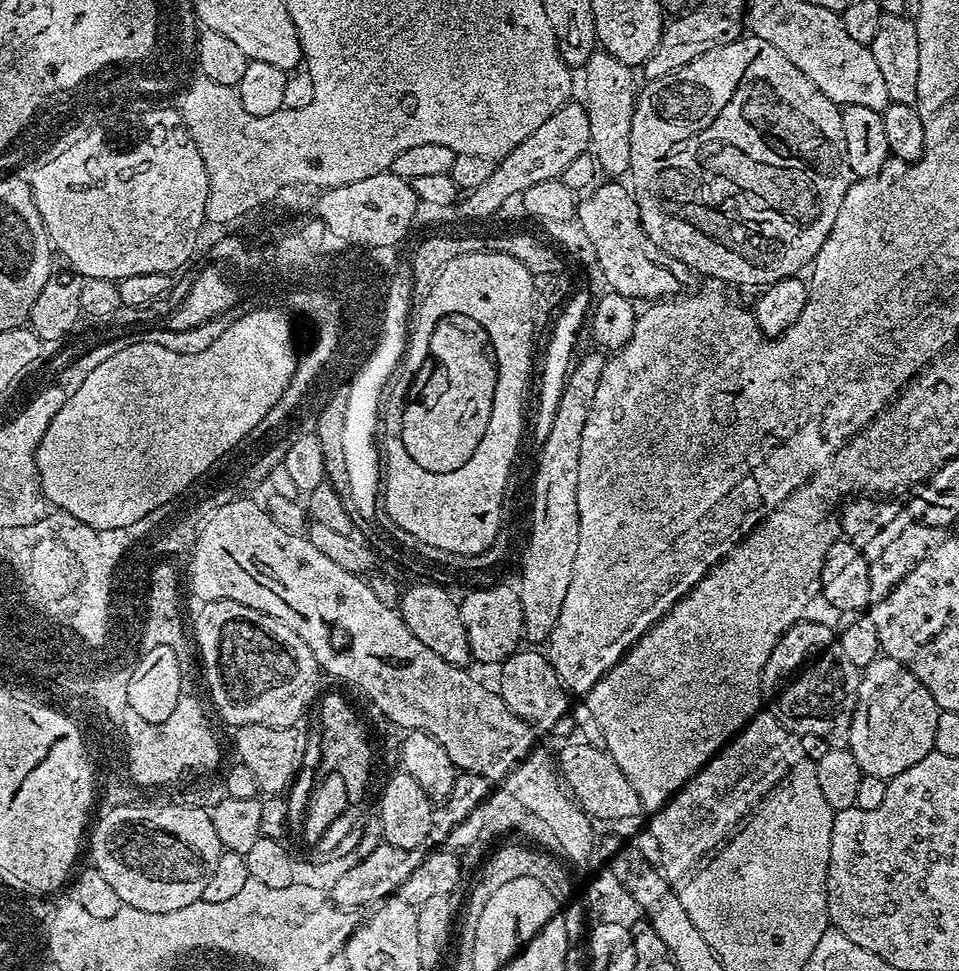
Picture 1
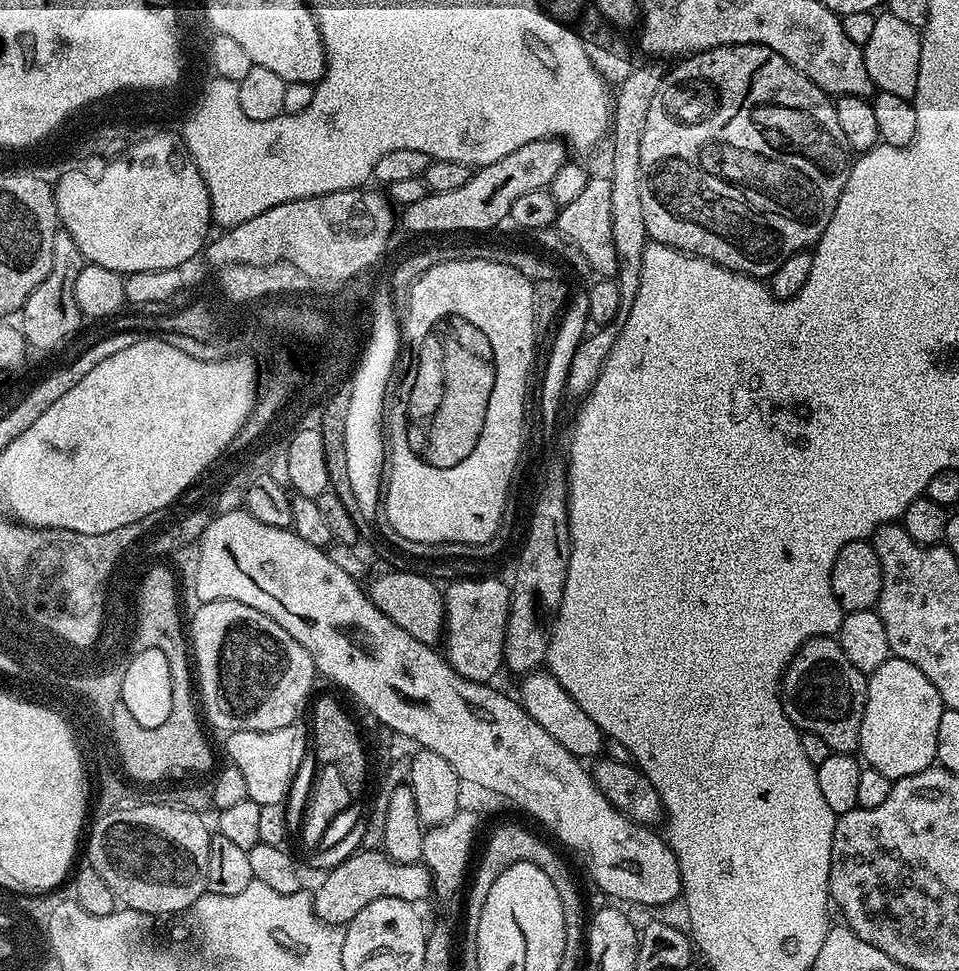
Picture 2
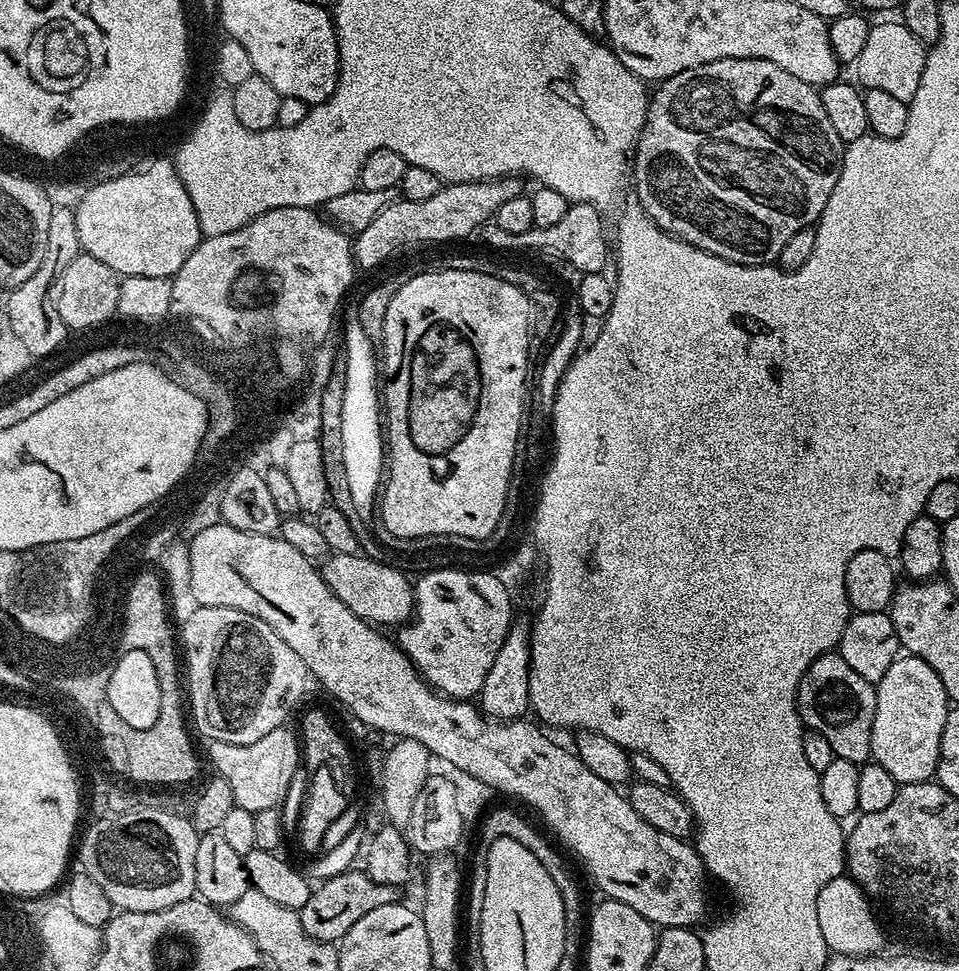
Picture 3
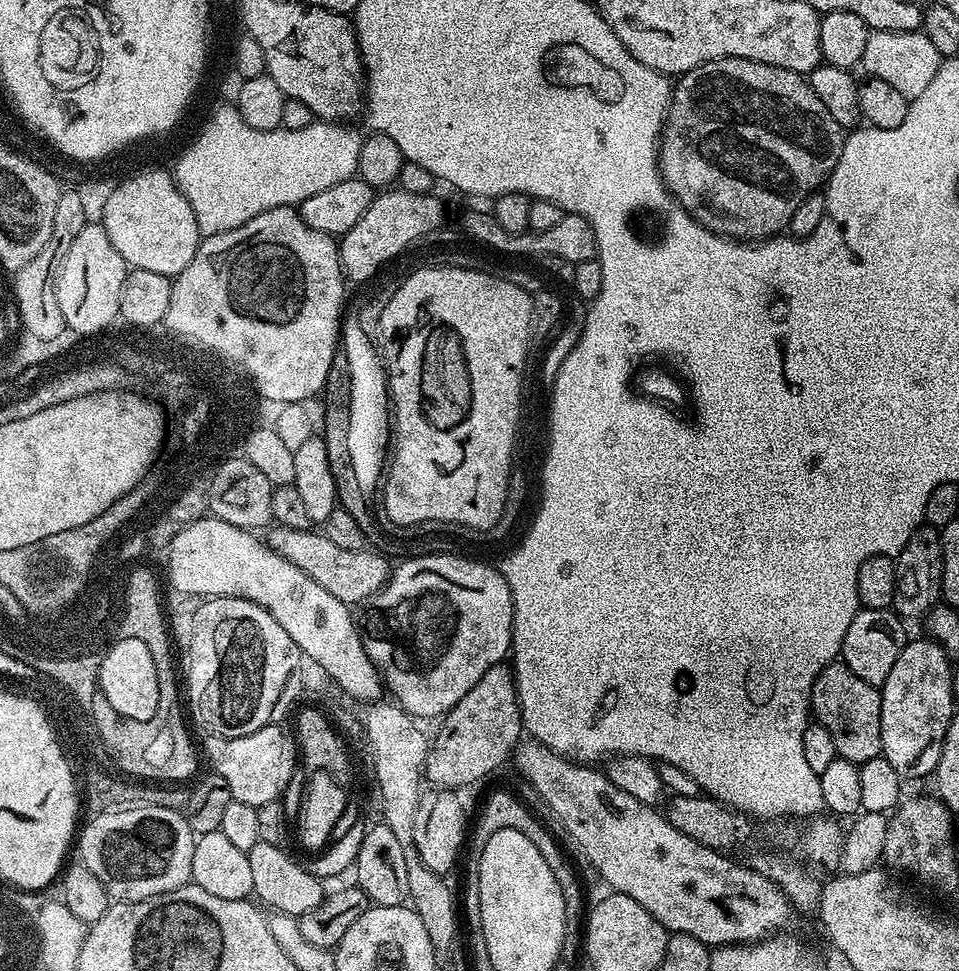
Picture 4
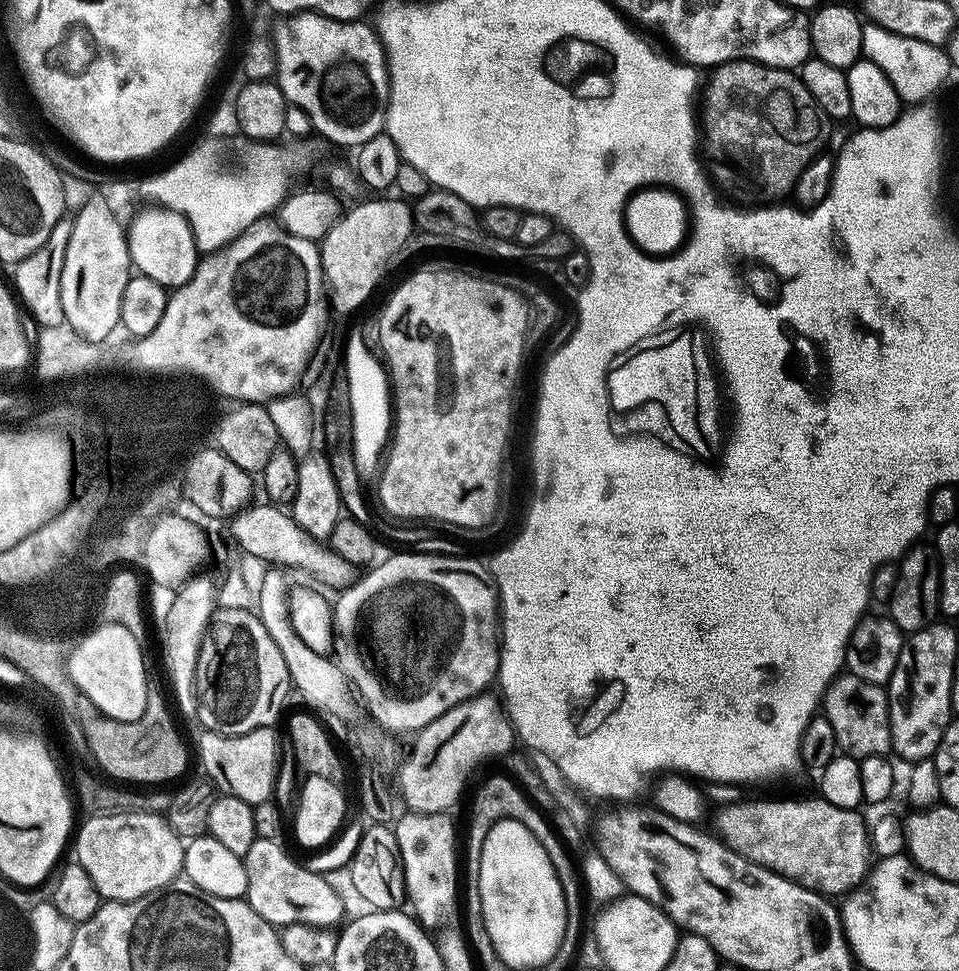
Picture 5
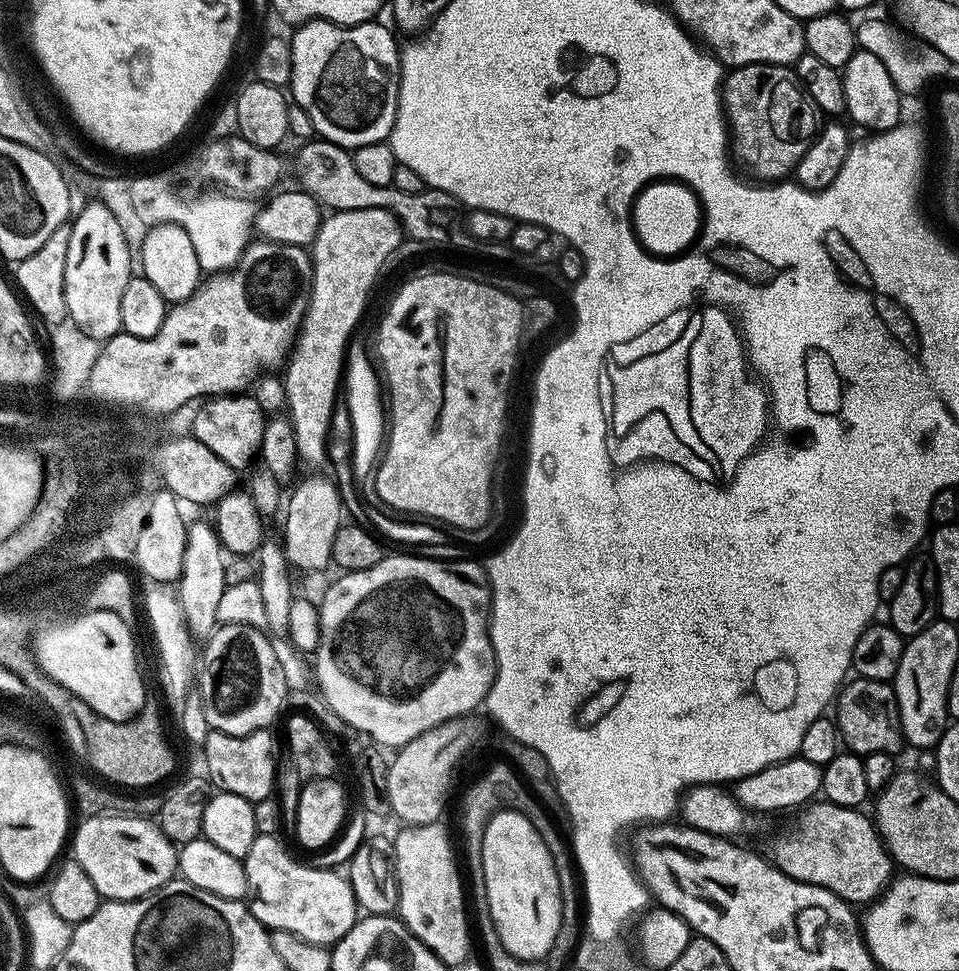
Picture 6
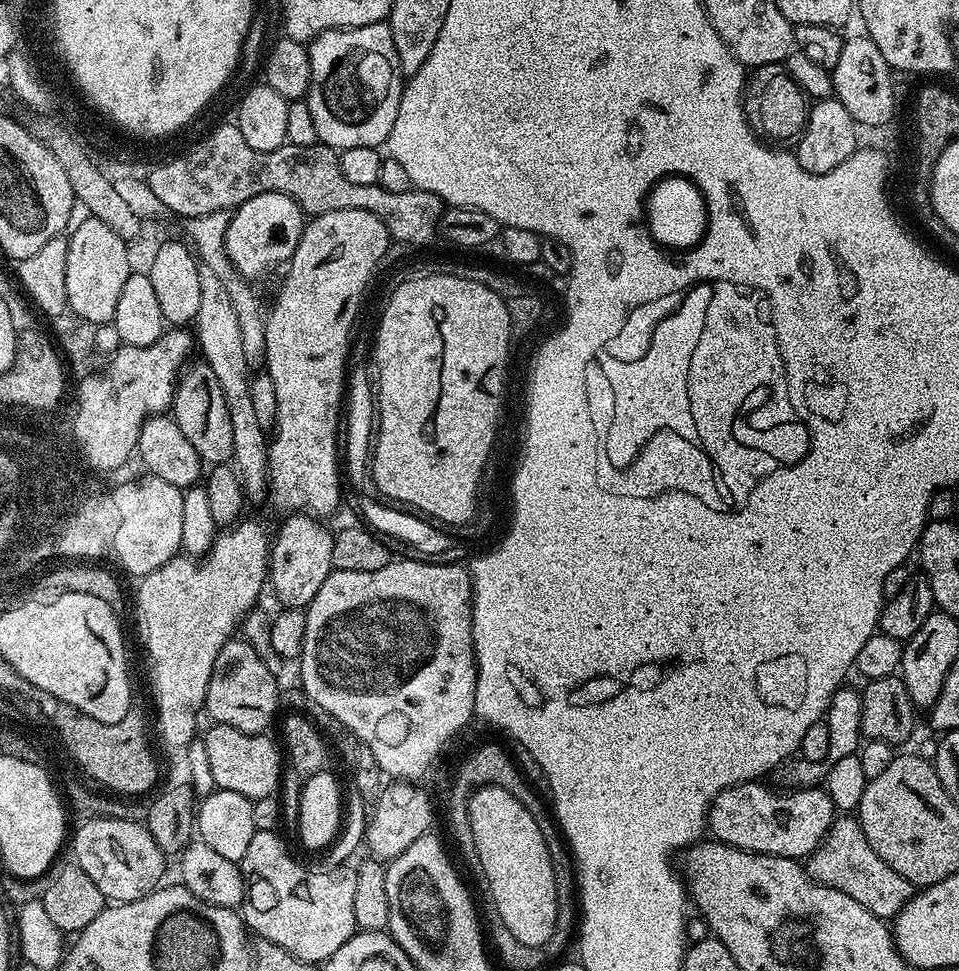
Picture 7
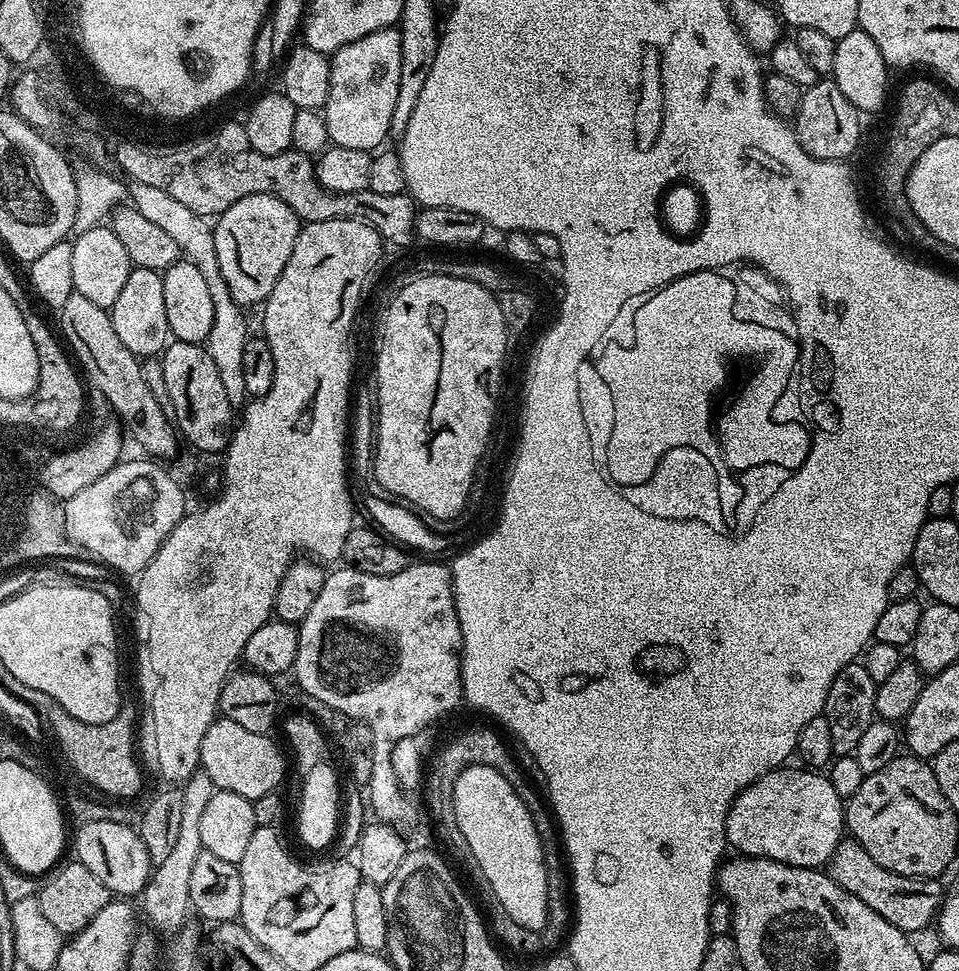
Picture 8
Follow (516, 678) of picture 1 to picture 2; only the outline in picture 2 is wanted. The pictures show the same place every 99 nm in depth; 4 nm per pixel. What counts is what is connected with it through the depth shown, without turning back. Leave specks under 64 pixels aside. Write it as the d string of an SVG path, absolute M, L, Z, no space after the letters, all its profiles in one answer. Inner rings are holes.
M551 671L530 672L521 680L524 681L520 684L520 696L518 695L520 707L528 711L530 718L534 718L534 722L538 722L538 726L542 726L542 730L546 730L550 738L554 738L554 742L558 742L570 755L577 758L596 758L603 753L600 751L606 743L604 733L600 731L594 718L590 718L590 714L586 714L586 710L582 710L582 706L578 706L572 695L556 681Z

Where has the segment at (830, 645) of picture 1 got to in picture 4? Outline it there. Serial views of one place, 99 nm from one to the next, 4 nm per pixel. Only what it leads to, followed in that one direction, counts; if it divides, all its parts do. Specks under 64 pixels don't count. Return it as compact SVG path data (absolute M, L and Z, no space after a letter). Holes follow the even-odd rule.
M842 662L827 664L812 687L811 715L815 723L826 726L834 738L837 757L855 764L870 762L882 753L882 702L880 688L862 682L850 666Z

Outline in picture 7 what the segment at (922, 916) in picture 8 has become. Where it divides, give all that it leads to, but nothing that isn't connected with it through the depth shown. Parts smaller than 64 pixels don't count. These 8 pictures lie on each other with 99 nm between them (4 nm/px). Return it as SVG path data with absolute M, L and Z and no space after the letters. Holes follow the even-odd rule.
M840 814L833 819L824 841L807 857L806 871L817 884L850 894L854 902L881 918L895 918L914 895L914 885L870 850L870 842L866 842L866 834L862 834L859 819L852 814Z

